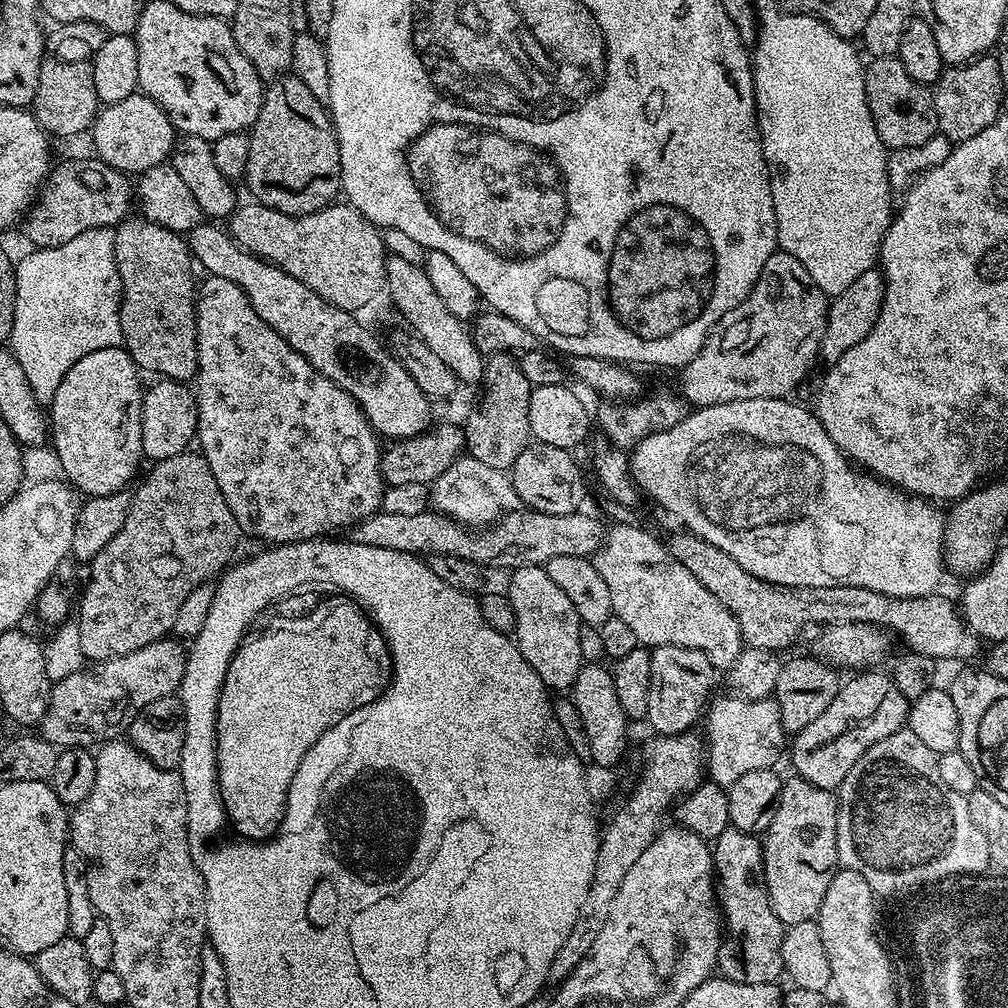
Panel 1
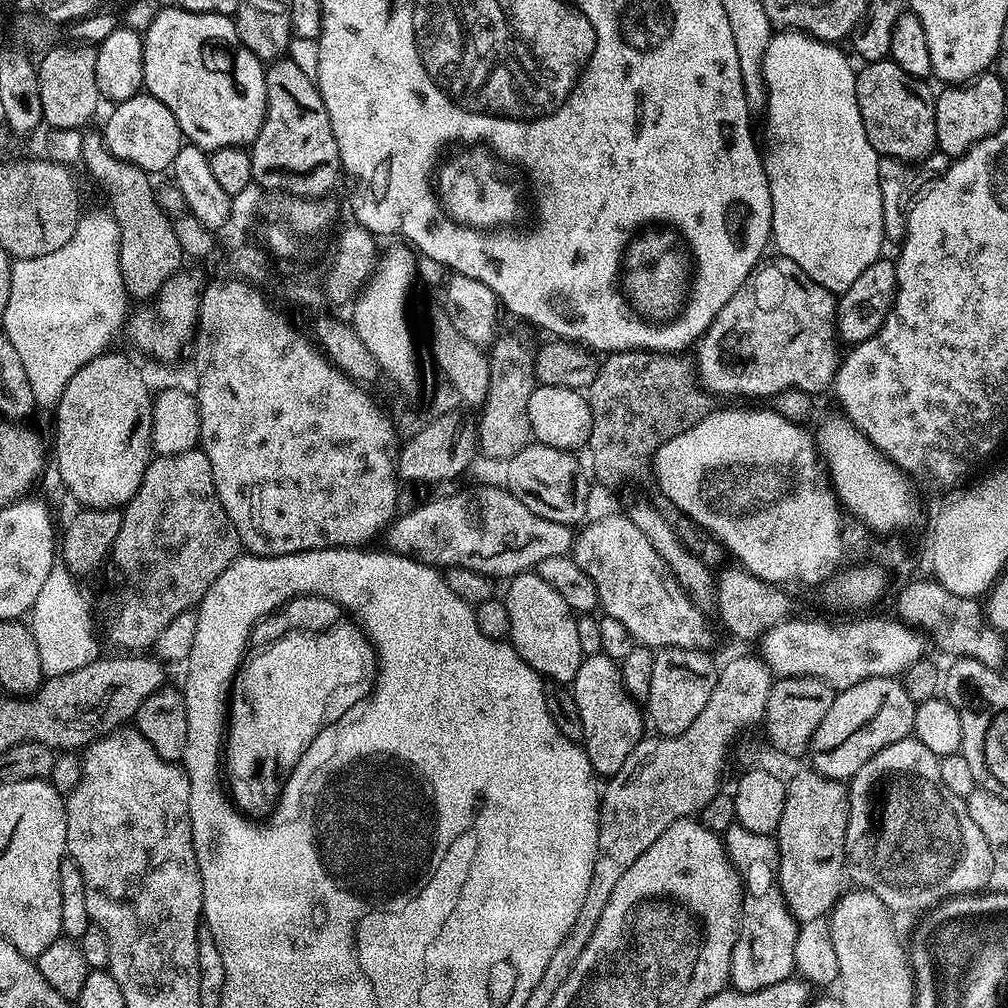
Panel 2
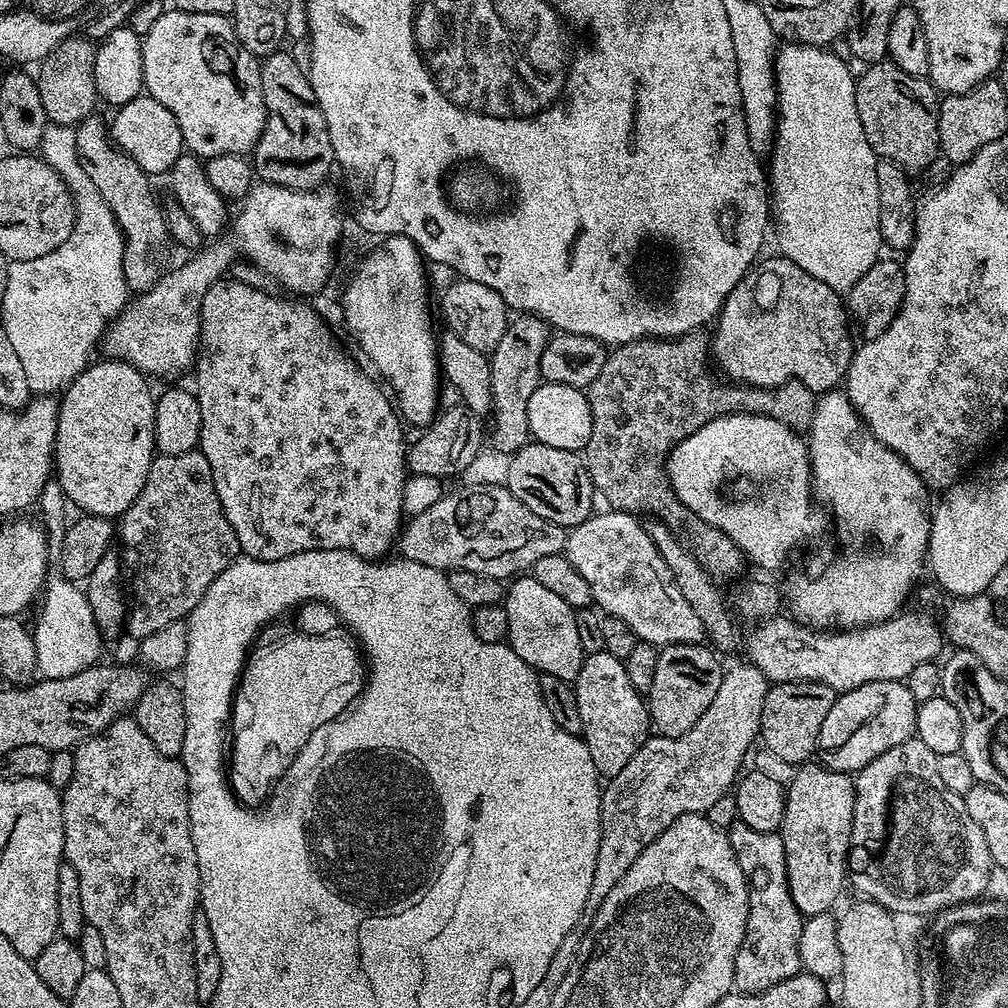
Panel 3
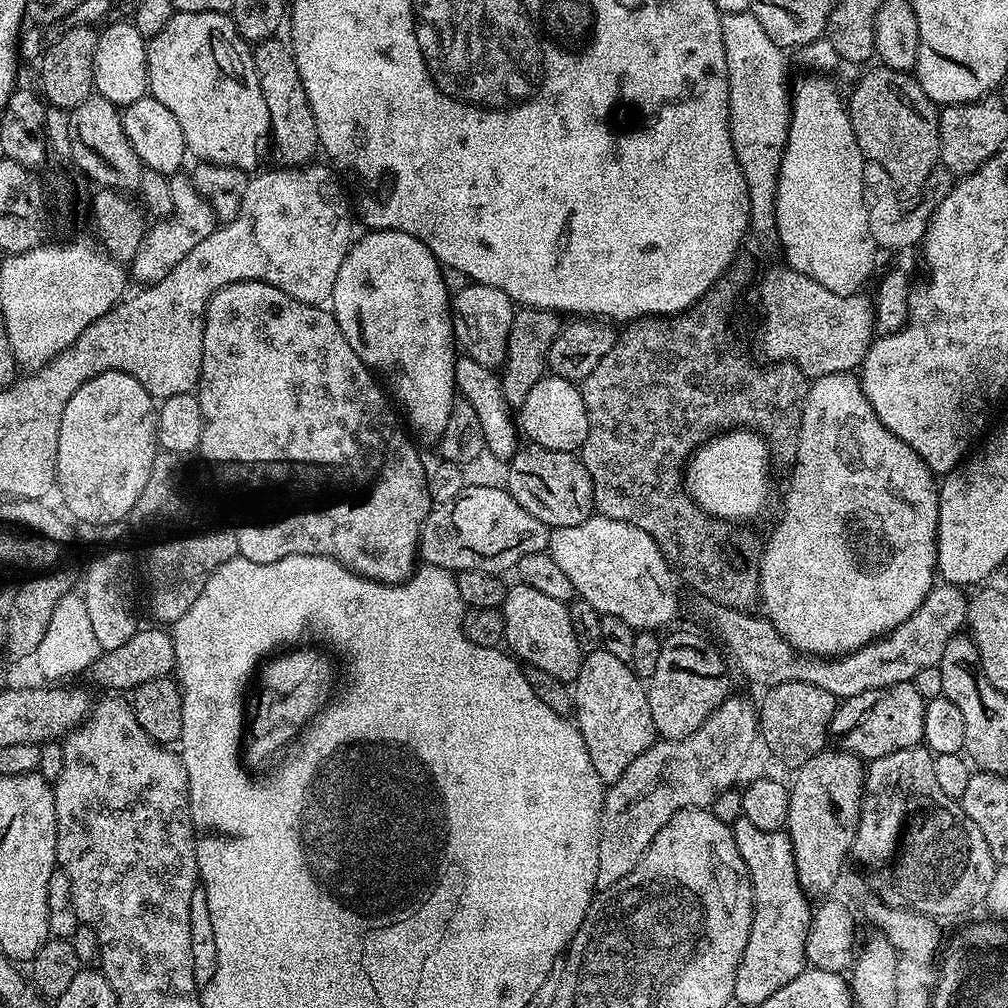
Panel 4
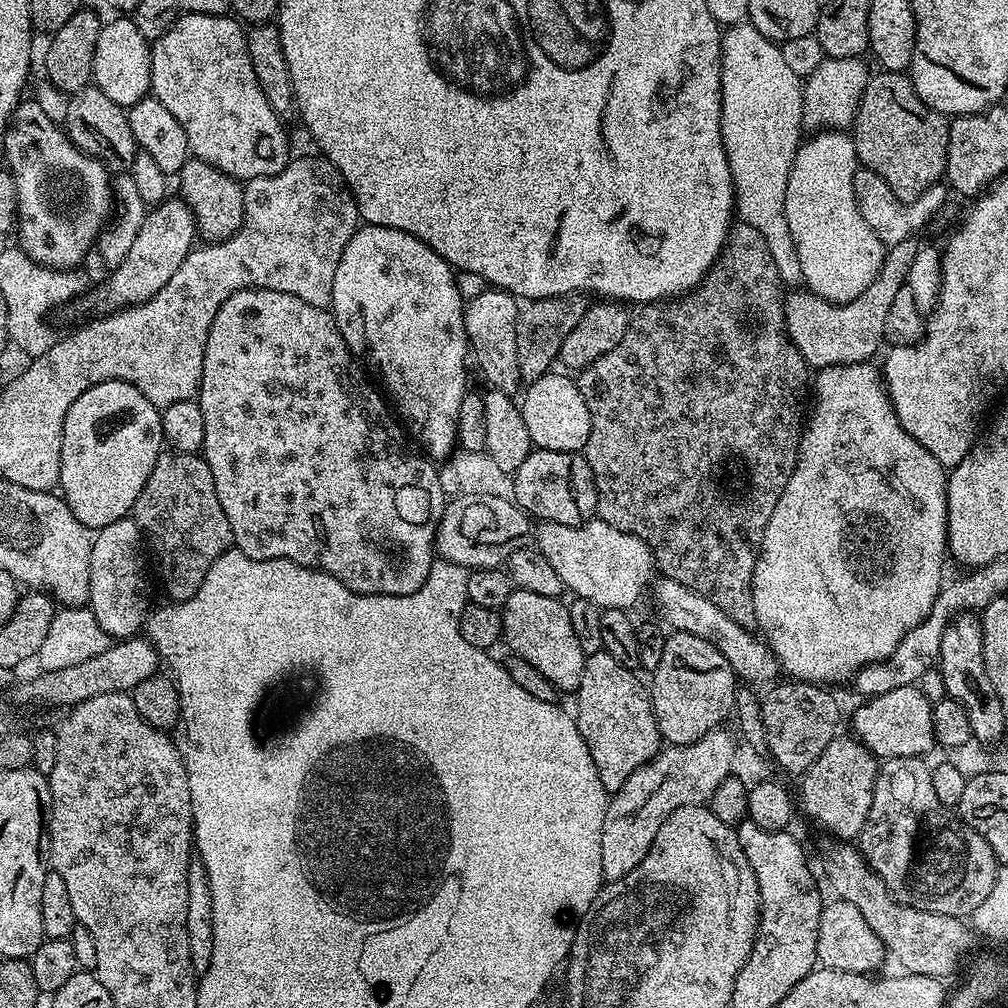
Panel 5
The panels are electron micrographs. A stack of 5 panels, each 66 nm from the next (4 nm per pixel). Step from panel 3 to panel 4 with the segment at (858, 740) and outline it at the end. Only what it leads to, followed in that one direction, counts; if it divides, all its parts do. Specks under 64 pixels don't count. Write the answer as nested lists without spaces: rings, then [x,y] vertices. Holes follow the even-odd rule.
[[[910,682],[886,686],[882,690],[866,690],[866,694],[851,696],[849,700],[843,701],[837,707],[830,729],[831,739],[833,741],[837,740],[840,743],[837,745],[843,751],[852,752],[865,762],[877,760],[886,754],[894,754],[894,750],[915,748],[924,739],[923,723],[926,722],[926,714],[924,713],[925,703],[922,694],[918,694],[918,690]]]

